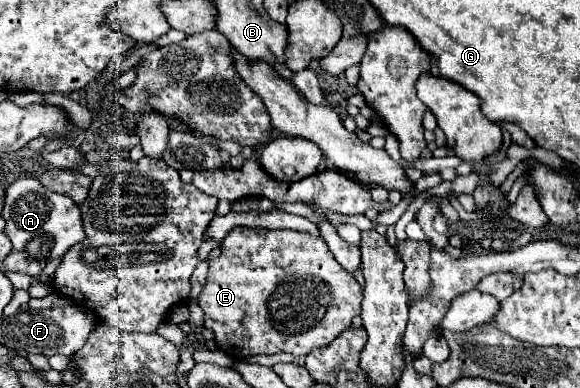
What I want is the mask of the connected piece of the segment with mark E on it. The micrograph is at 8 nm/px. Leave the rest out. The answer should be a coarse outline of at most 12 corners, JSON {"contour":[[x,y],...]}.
{"contour":[[235,227],[199,293],[235,361],[301,361],[361,313],[321,237]]}

